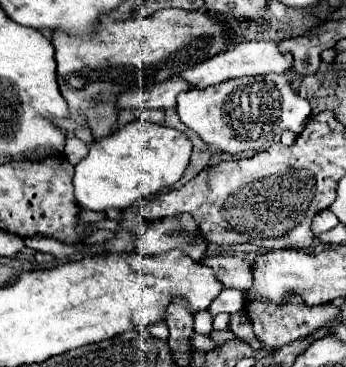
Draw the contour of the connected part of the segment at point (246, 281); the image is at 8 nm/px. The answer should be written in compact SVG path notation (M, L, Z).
M221 254L206 257L203 263L213 269L218 279L224 283L224 287L234 287L242 291L250 289L254 263L236 255Z

